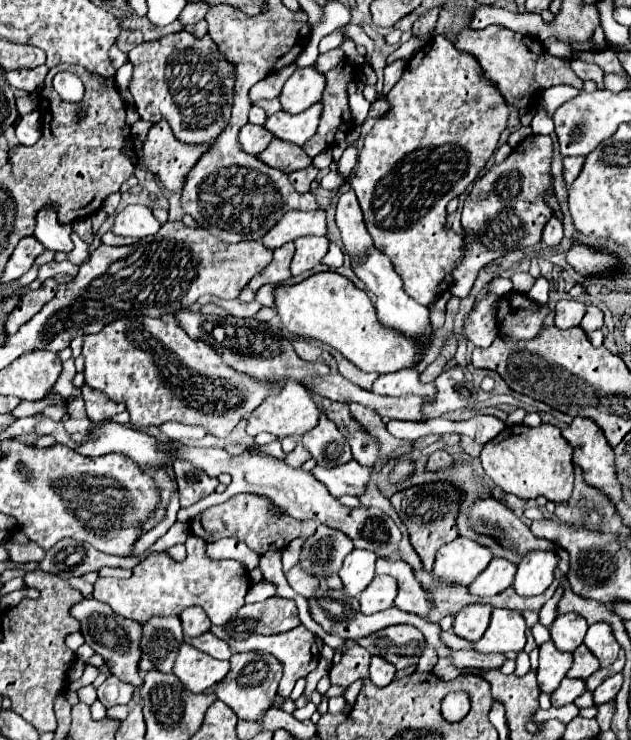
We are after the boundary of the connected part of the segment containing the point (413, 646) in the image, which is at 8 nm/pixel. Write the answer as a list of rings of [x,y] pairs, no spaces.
[[[391,625],[369,637],[359,639],[357,643],[371,655],[381,655],[397,669],[405,669],[417,663],[421,641],[425,649],[425,637],[423,633],[419,633],[419,629],[411,625]]]

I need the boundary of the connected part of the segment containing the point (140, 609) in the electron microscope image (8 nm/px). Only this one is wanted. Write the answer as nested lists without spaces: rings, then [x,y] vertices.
[[[200,538],[200,555],[194,555],[192,563],[175,561],[167,555],[167,551],[151,553],[141,563],[133,567],[133,575],[129,579],[113,579],[99,577],[95,583],[93,597],[111,605],[115,613],[121,617],[147,623],[151,617],[179,617],[183,609],[191,605],[199,605],[205,609],[213,625],[227,625],[227,621],[241,609],[245,603],[245,595],[251,587],[251,579],[247,569],[231,559],[213,561],[206,555],[206,543]]]

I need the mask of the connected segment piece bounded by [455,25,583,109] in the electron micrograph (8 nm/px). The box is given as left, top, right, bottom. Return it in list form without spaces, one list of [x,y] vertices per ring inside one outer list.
[[[489,25],[485,29],[465,29],[455,39],[455,47],[477,57],[485,75],[497,85],[497,89],[501,91],[505,101],[509,105],[513,105],[515,109],[533,107],[535,93],[537,93],[537,99],[539,99],[541,91],[545,91],[551,85],[557,85],[557,83],[567,83],[567,85],[573,85],[579,91],[583,91],[583,81],[573,73],[569,61],[553,57],[541,45],[541,41],[535,43],[533,37],[515,33],[507,27]]]

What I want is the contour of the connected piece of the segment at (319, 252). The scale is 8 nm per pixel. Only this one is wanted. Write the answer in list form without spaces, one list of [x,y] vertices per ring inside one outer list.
[[[299,237],[295,241],[295,247],[297,251],[291,261],[291,273],[299,275],[303,271],[313,269],[323,259],[329,249],[329,241],[327,237]]]

